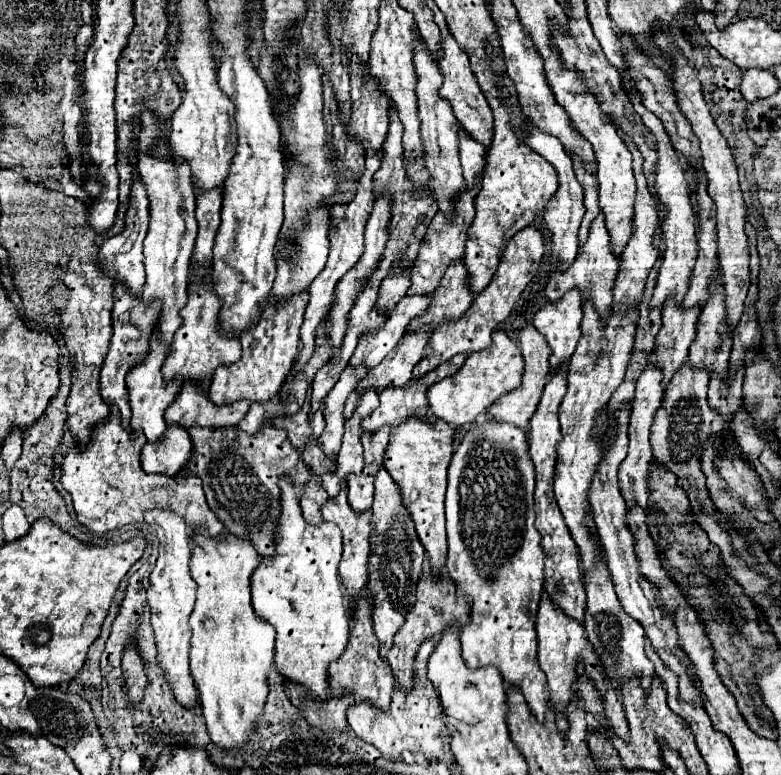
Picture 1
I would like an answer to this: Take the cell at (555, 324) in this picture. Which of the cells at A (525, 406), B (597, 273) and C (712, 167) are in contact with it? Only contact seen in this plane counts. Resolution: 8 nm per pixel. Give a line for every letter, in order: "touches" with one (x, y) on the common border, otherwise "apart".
A: touches (547, 344)
B: touches (566, 293)
C: apart

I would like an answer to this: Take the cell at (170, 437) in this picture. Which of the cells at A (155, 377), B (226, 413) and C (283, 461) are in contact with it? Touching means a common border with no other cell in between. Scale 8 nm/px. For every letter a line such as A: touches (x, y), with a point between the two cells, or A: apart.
A: touches (159, 437)
B: touches (177, 426)
C: touches (191, 446)

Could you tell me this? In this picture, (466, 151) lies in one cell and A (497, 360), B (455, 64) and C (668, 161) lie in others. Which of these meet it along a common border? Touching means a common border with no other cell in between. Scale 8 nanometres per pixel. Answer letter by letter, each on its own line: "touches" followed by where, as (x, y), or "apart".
A: apart
B: touches (473, 138)
C: apart

